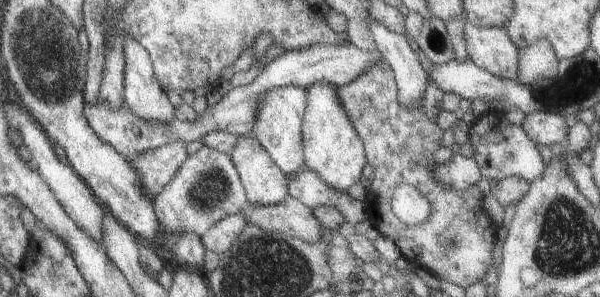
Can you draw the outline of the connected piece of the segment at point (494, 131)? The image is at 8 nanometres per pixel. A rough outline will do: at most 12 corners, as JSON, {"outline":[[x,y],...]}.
{"outline":[[487,111],[469,128],[483,178],[532,183],[547,164],[521,125]]}

